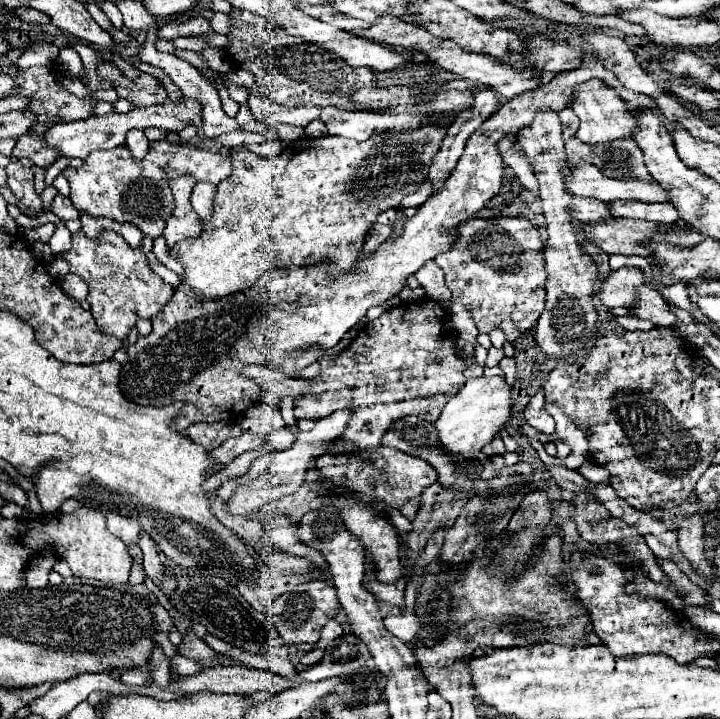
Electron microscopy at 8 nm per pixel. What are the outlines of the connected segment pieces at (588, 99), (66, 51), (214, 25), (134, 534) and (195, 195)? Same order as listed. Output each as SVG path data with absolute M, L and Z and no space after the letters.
M592 78L584 84L578 84L574 88L570 108L580 118L580 128L576 138L584 140L586 144L608 144L618 138L630 138L630 130L634 128L634 118L630 118L630 110L626 102L622 102L622 98L612 88L608 88L602 80Z
M60 48L60 56L58 56L58 64L64 68L64 72L68 72L70 76L80 78L84 74L84 66L80 62L80 56L72 50L72 48Z
M214 14L210 18L210 30L216 34L228 34L230 28L230 20L226 18L226 14Z
M106 514L106 524L108 524L108 530L114 536L118 536L124 544L136 544L138 542L138 532L140 532L138 520L126 518L120 514Z
M198 182L194 188L192 188L192 196L190 196L190 204L194 208L194 212L206 220L212 212L212 200L214 200L214 194L216 194L216 186L210 184L210 182Z

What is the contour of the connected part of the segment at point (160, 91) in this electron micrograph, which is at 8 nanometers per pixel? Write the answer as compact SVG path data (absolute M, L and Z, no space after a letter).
M102 62L96 68L98 76L114 86L120 98L130 100L138 108L158 106L166 102L166 90L158 86L158 80L150 74L140 74L136 80L128 78L114 62Z

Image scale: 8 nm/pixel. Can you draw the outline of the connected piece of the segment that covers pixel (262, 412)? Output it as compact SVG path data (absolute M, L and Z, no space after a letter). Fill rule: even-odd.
M258 402L254 406L250 406L250 410L244 412L242 420L240 420L242 430L266 438L268 434L280 430L284 426L284 420L280 416L280 408L278 406L268 406L264 402Z

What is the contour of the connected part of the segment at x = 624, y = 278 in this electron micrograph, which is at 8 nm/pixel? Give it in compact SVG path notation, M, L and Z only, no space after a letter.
M638 268L612 270L606 280L600 282L598 298L606 308L628 306L634 300L634 290L642 284L646 284L646 278Z

